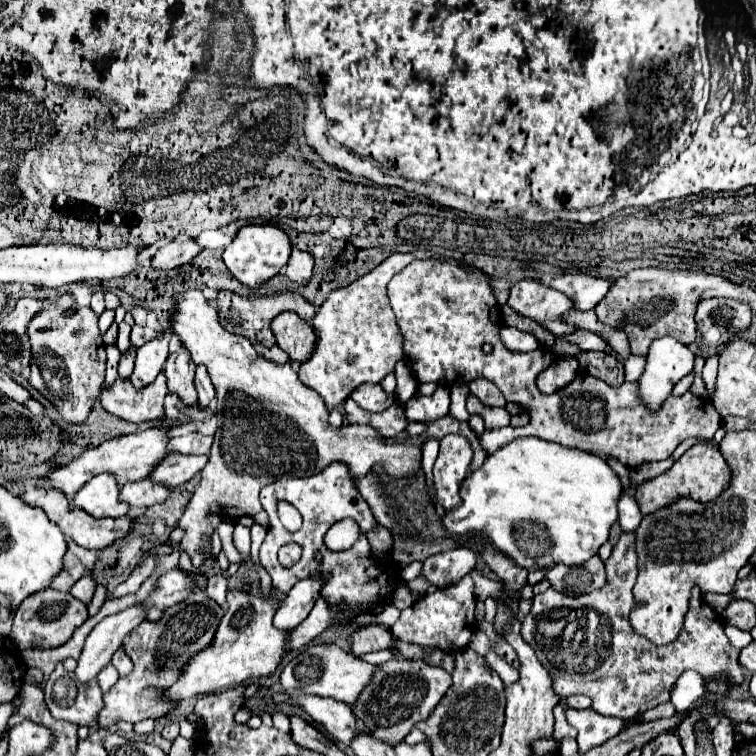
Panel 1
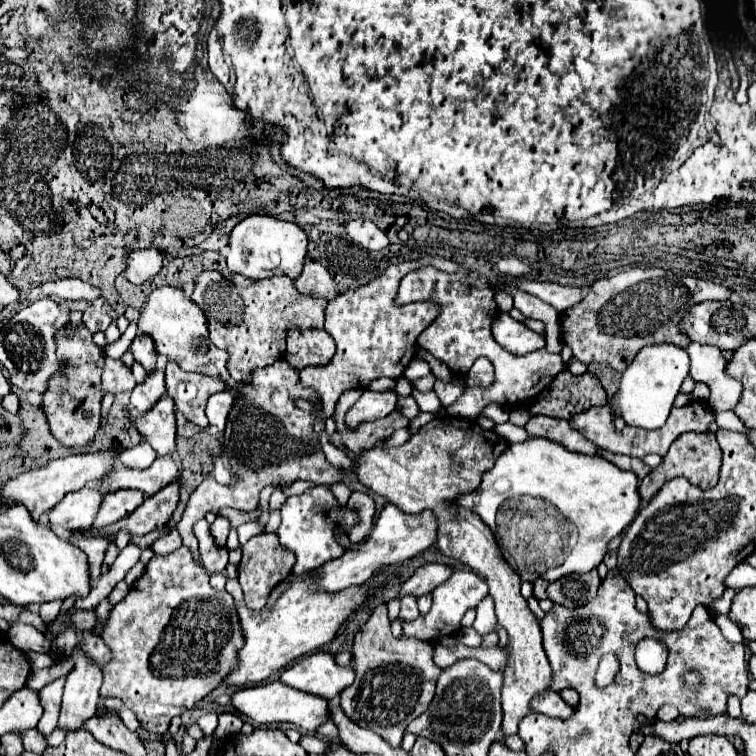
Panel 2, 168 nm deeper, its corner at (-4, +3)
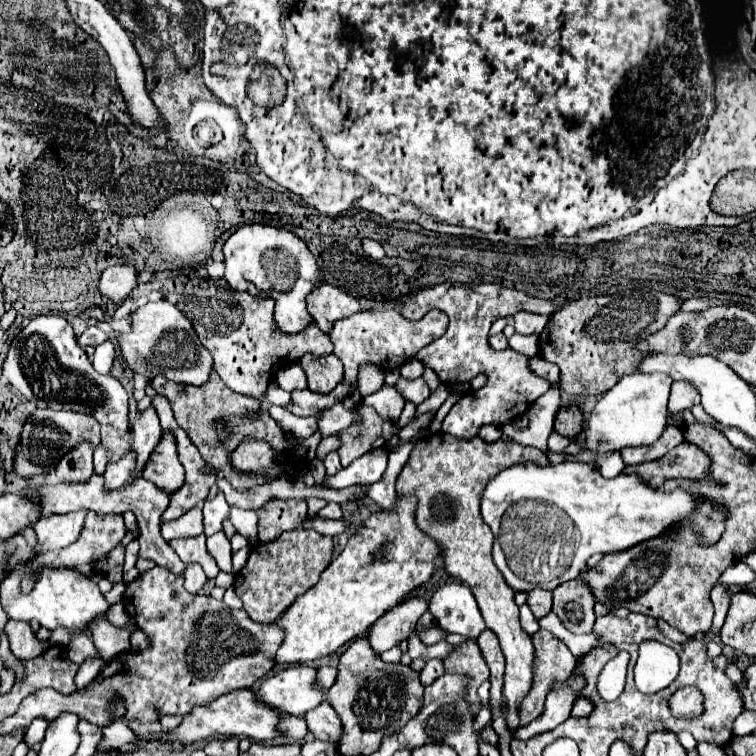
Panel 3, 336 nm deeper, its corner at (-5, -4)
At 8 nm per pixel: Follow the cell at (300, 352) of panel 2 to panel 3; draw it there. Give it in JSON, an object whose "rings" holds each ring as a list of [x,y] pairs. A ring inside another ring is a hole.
{"rings":[[[307,354],[299,360],[299,366],[305,370],[309,390],[313,392],[331,392],[331,388],[335,388],[335,384],[343,380],[343,364],[335,354],[329,354],[325,358]]]}

